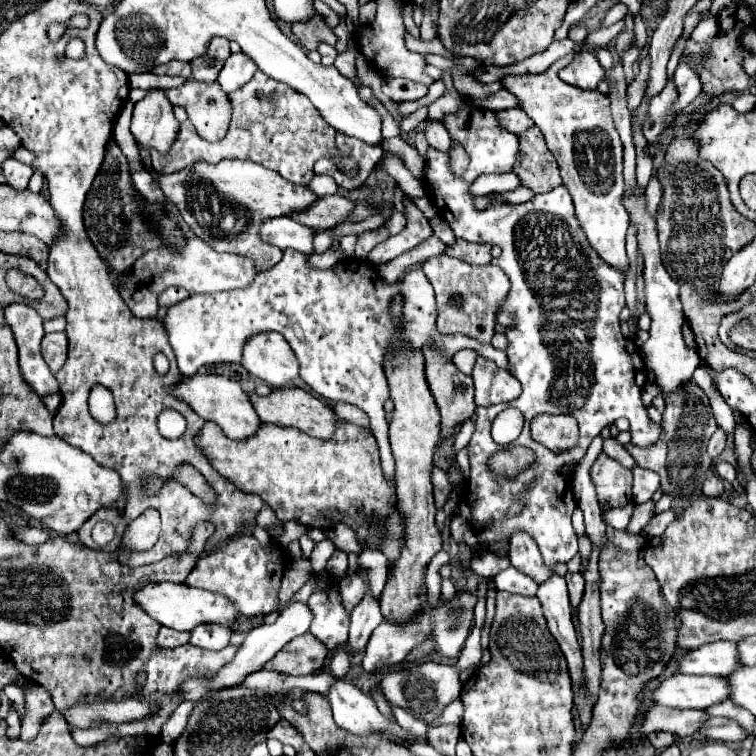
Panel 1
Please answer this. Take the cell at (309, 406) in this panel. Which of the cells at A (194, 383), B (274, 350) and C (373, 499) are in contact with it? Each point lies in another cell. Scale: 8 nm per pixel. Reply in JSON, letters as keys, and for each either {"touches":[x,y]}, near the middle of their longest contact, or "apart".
{"A":{"touches":[255,409]},"B":{"touches":[281,388]},"C":{"touches":[304,431]}}

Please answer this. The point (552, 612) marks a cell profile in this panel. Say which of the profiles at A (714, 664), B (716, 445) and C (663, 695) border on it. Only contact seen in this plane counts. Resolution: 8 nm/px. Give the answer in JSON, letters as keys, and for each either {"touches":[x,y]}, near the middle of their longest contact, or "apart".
{"A":"apart","B":"apart","C":"apart"}

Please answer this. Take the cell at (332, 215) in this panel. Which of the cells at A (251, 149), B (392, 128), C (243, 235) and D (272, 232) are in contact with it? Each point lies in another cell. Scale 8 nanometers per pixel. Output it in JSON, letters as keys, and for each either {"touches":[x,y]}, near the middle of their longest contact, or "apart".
{"A":"apart","B":"apart","C":{"touches":[304,209]},"D":{"touches":[301,223]}}

